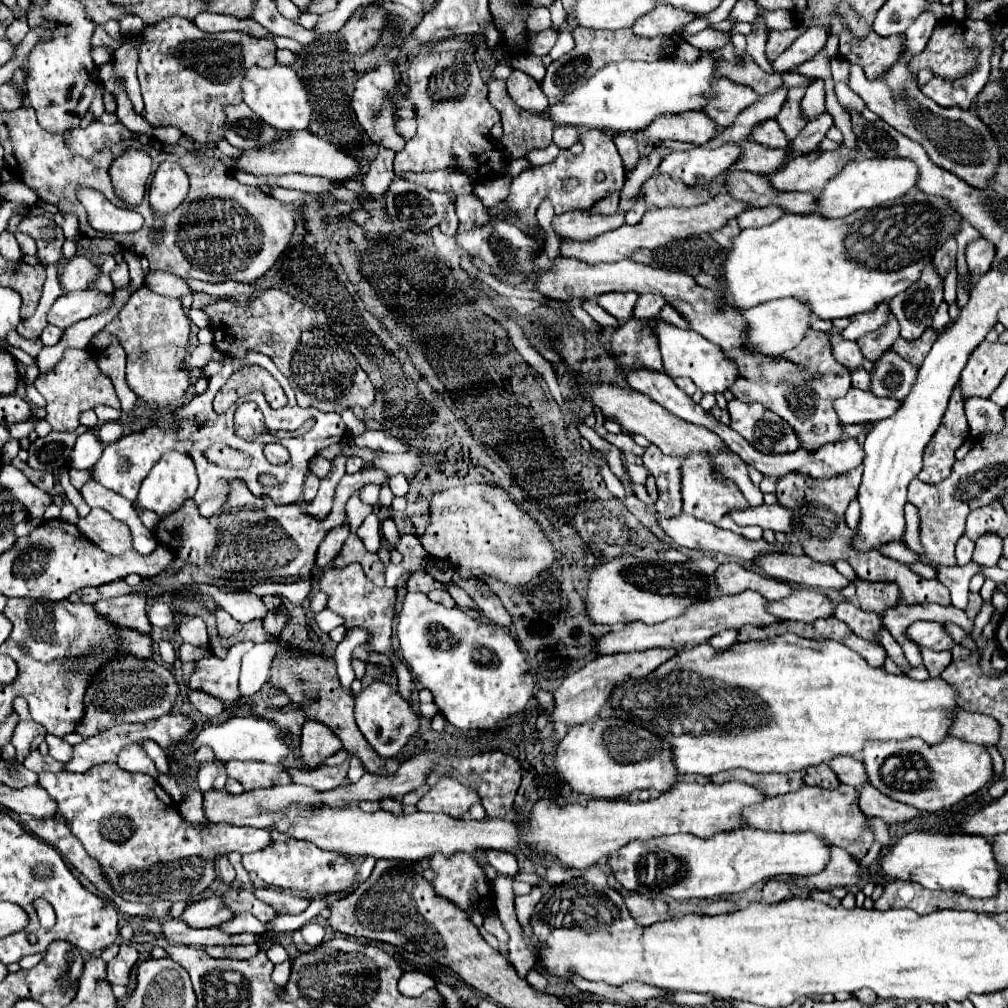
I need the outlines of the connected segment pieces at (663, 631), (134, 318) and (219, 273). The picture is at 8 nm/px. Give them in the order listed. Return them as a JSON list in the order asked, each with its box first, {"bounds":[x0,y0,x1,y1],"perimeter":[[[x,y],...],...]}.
[{"bounds":[597,591,783,655],"perimeter":[[[743,591],[737,595],[721,595],[717,599],[695,603],[681,617],[667,619],[653,627],[643,625],[641,621],[635,621],[635,623],[625,625],[625,629],[621,629],[621,631],[611,631],[603,639],[597,641],[597,651],[599,651],[599,655],[613,655],[613,653],[645,651],[645,649],[653,649],[653,647],[687,649],[687,647],[701,645],[701,643],[709,641],[711,637],[715,637],[719,631],[725,631],[725,629],[741,629],[745,625],[767,627],[771,623],[781,623],[783,619],[775,619],[775,615],[771,615],[767,611],[767,603],[769,601],[763,595],[759,595],[757,591]]]},{"bounds":[91,287,189,409],"perimeter":[[[141,287],[139,291],[133,293],[129,303],[119,311],[119,315],[105,325],[99,333],[93,335],[91,347],[93,349],[105,349],[111,343],[111,337],[119,341],[119,345],[127,353],[127,383],[133,393],[137,393],[139,399],[143,399],[151,409],[165,409],[175,405],[187,391],[189,391],[189,373],[185,371],[185,355],[187,355],[187,341],[189,341],[189,317],[181,307],[179,299],[167,299],[163,295],[157,295],[149,291],[147,287]]]},{"bounds":[115,141,303,283],"perimeter":[[[157,141],[157,157],[153,155],[153,167],[157,167],[161,161],[177,161],[185,173],[191,179],[191,191],[185,199],[185,203],[181,203],[173,215],[169,215],[165,231],[163,231],[163,239],[153,245],[149,241],[149,227],[153,225],[151,219],[145,219],[141,231],[131,233],[129,241],[119,241],[119,235],[115,235],[117,243],[129,251],[139,253],[141,257],[149,259],[149,271],[169,271],[175,273],[183,279],[191,277],[191,279],[201,279],[201,281],[209,281],[209,283],[225,283],[225,281],[241,281],[241,283],[253,283],[259,277],[263,277],[265,271],[271,269],[271,265],[275,263],[275,259],[279,259],[279,255],[285,251],[291,235],[293,235],[293,227],[295,221],[301,219],[303,215],[303,205],[297,205],[297,209],[289,207],[289,205],[277,205],[275,199],[269,199],[261,189],[257,187],[247,187],[241,185],[231,171],[225,169],[225,165],[213,157],[207,155],[193,155],[187,147],[183,145],[167,145]]]}]

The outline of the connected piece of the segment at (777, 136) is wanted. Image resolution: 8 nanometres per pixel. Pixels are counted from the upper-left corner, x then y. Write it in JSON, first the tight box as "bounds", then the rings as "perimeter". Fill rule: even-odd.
{"bounds":[753,119,789,147],"perimeter":[[[775,119],[753,127],[753,139],[763,147],[789,147],[789,139]]]}

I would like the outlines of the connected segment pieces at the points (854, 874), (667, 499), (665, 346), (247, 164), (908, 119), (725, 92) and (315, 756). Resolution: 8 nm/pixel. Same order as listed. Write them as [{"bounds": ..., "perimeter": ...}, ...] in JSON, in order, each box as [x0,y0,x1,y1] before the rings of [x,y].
[{"bounds":[795,847,865,891],"perimeter":[[[831,847],[831,861],[829,865],[811,877],[795,877],[795,885],[811,891],[811,889],[833,889],[837,885],[841,887],[861,887],[865,881],[865,873],[859,869],[859,861],[851,859],[851,855],[845,849]]]},{"bounds":[643,445,681,517],"perimeter":[[[649,445],[643,453],[643,465],[655,477],[659,497],[655,503],[655,513],[663,517],[681,515],[681,495],[679,495],[679,457],[663,455],[655,445]]]},{"bounds":[655,321,741,393],"perimeter":[[[657,321],[655,323],[655,333],[659,337],[659,347],[661,347],[661,355],[663,355],[663,365],[665,365],[665,373],[675,379],[675,377],[689,377],[703,393],[725,393],[727,389],[731,389],[731,383],[735,383],[735,379],[741,377],[737,365],[723,353],[723,349],[715,343],[709,343],[705,337],[701,337],[699,333],[687,329],[677,329],[669,323]]]},{"bounds":[237,131,361,181],"perimeter":[[[291,131],[281,141],[271,143],[257,151],[245,151],[241,159],[237,159],[237,169],[255,175],[285,175],[285,173],[301,173],[301,175],[319,175],[331,181],[345,181],[361,175],[361,165],[353,155],[347,155],[331,141],[325,141],[313,133],[305,131]]]},{"bounds":[849,11,1001,189],"perimeter":[[[923,11],[923,15],[919,15],[919,19],[905,31],[907,51],[901,57],[901,63],[891,67],[885,75],[881,75],[875,81],[869,81],[861,67],[851,65],[849,87],[885,123],[889,123],[893,129],[897,129],[905,137],[915,139],[917,143],[921,143],[923,149],[927,151],[929,159],[937,167],[957,175],[959,179],[963,179],[965,183],[969,183],[975,189],[983,189],[995,177],[999,161],[1001,161],[999,143],[997,143],[993,131],[979,117],[975,117],[973,111],[965,111],[961,107],[941,107],[935,101],[927,99],[919,91],[919,87],[915,85],[915,77],[911,75],[909,67],[907,67],[907,61],[913,55],[921,53],[923,47],[927,45],[927,39],[931,37],[931,31],[933,31],[935,23],[937,23],[937,17],[931,15],[931,11]]]},{"bounds":[705,77,759,127],"perimeter":[[[723,77],[715,81],[715,91],[717,97],[707,103],[705,113],[711,115],[711,119],[715,119],[721,127],[731,127],[743,109],[759,101],[759,95],[751,91],[751,87]]]},{"bounds":[301,721,341,769],"perimeter":[[[305,721],[301,729],[301,761],[303,767],[315,769],[325,763],[327,757],[335,755],[341,749],[341,743],[333,731],[329,731],[323,723]]]}]

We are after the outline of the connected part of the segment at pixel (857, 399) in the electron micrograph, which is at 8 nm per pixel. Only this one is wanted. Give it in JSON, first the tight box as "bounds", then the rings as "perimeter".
{"bounds":[833,387,901,425],"perimeter":[[[851,387],[845,397],[835,399],[833,407],[837,411],[841,425],[867,423],[867,421],[875,423],[891,417],[901,407],[901,401],[889,397],[877,397],[871,391]]]}

